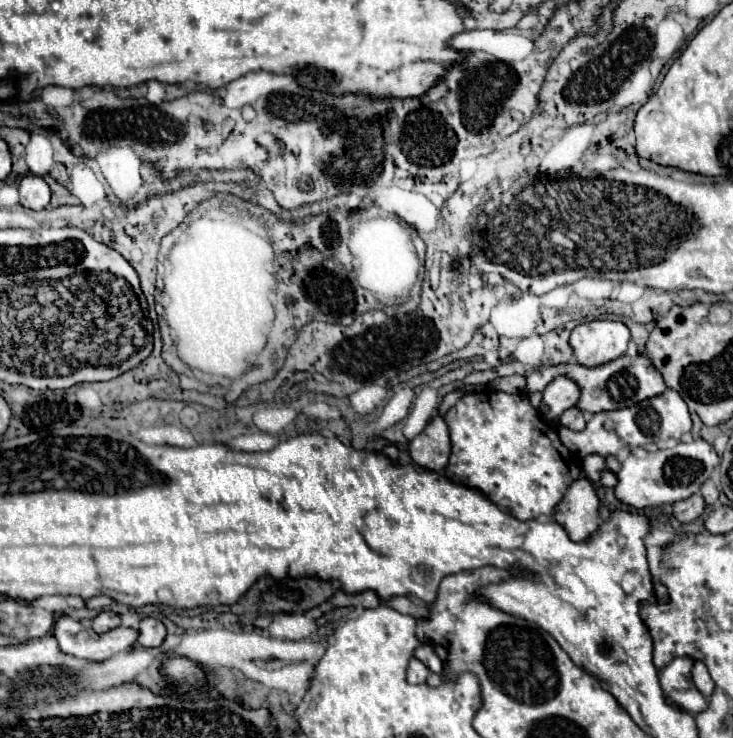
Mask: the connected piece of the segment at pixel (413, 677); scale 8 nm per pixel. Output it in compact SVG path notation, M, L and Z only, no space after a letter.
M415 656L409 660L409 670L407 670L407 680L411 682L411 684L421 684L421 682L425 682L427 680L427 676L429 676L429 668L421 662L421 660L417 660Z

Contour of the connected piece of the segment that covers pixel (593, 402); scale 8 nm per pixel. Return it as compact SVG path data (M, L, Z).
M637 354L635 358L629 358L629 356L615 358L607 364L601 364L599 368L583 368L583 364L537 368L535 372L527 374L527 392L541 392L541 388L545 388L559 374L573 378L577 382L577 386L581 388L581 398L579 398L577 406L583 412L603 412L603 410L627 408L641 400L653 398L667 388L663 384L663 376L659 376L659 372L655 372L655 368L651 368L651 360L647 360L647 354Z

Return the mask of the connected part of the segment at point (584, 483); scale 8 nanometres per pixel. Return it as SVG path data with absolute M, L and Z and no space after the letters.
M579 478L579 480L575 480L575 484L571 484L571 488L567 490L563 502L557 506L555 520L561 526L565 526L571 540L585 540L599 528L599 524L601 524L601 520L599 520L599 498L597 498L597 494L595 494L589 480Z

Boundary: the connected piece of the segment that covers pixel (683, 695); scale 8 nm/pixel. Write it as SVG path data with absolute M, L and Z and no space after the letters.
M675 658L659 672L659 682L667 696L667 704L675 704L675 708L683 708L683 712L691 712L695 716L707 708L707 700L695 688L691 668L693 658Z

